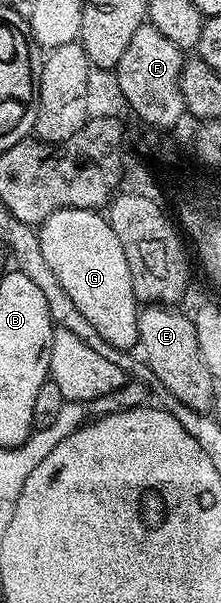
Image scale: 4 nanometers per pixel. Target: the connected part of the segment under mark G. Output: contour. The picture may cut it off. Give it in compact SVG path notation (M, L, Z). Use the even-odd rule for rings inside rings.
M65 208L42 221L37 233L45 261L80 313L95 326L96 334L117 348L135 347L140 305L134 298L124 246L120 246L120 238L116 238L116 230L112 230L109 219L92 208Z

